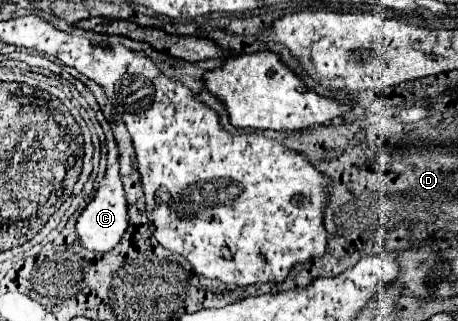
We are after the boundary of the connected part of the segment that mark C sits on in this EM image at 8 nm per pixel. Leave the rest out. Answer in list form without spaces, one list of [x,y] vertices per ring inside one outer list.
[[[72,80],[74,87],[85,98],[87,103],[92,106],[92,110],[96,112],[96,117],[104,134],[106,134],[106,148],[108,148],[108,160],[106,160],[106,174],[94,194],[94,198],[88,202],[88,206],[82,210],[82,214],[78,216],[76,220],[76,234],[78,234],[78,242],[82,248],[90,250],[90,252],[108,252],[112,250],[114,246],[118,246],[122,234],[126,232],[126,226],[128,226],[128,212],[126,212],[126,202],[124,202],[124,188],[120,184],[120,176],[118,176],[118,148],[116,148],[116,140],[112,136],[112,130],[110,130],[110,124],[106,122],[106,118],[98,108],[98,103],[93,96],[93,93],[79,80]]]

